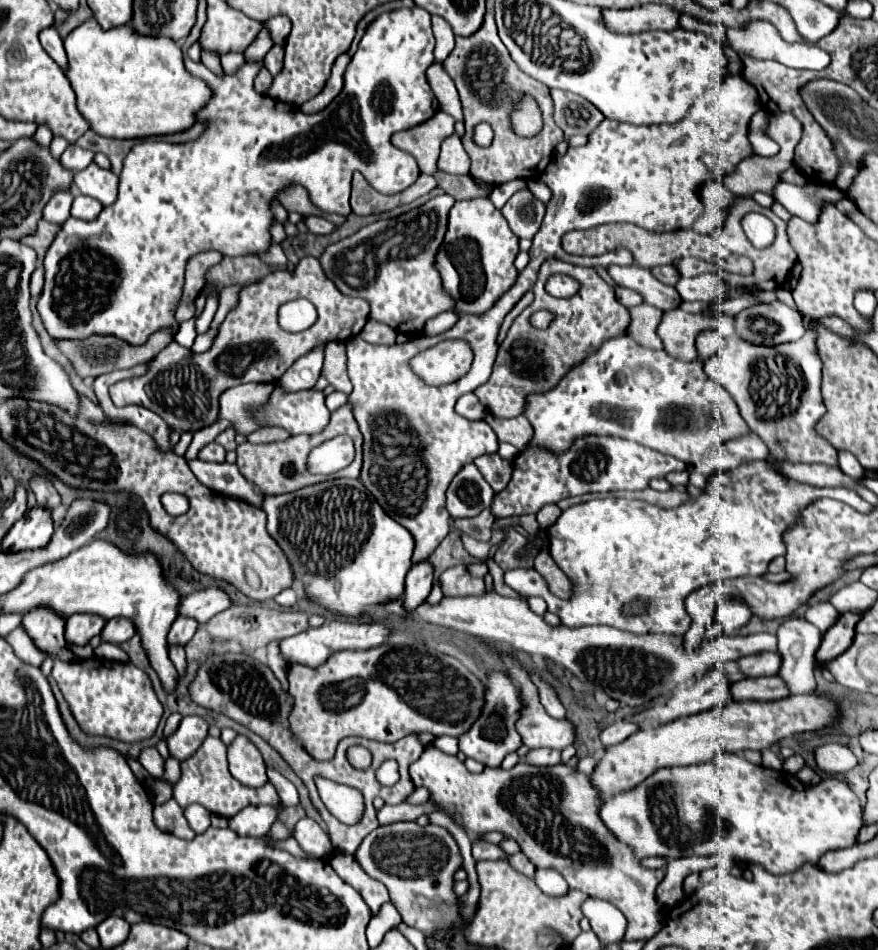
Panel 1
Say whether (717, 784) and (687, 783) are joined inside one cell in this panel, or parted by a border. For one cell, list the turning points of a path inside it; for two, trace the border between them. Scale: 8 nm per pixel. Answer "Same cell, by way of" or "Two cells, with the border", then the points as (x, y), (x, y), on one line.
Same cell, by way of (702, 775)

